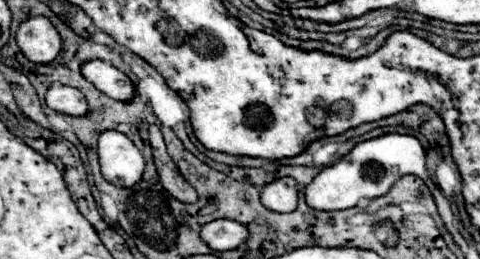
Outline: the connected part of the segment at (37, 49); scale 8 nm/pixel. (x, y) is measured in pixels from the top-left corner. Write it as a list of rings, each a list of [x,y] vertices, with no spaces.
[[[30,17],[20,23],[16,43],[34,63],[50,63],[62,51],[62,39],[48,17]]]

